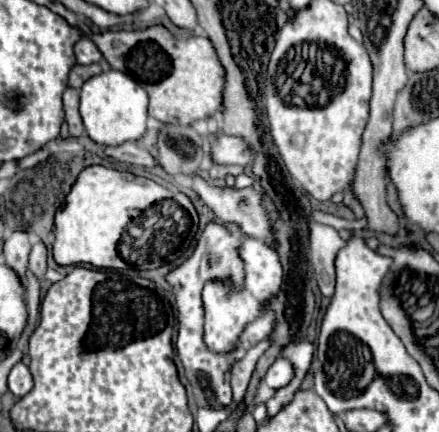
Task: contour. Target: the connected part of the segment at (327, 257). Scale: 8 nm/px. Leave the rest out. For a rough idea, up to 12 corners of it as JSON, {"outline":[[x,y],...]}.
{"outline":[[310,225],[308,260],[322,295],[335,291],[336,229]]}

